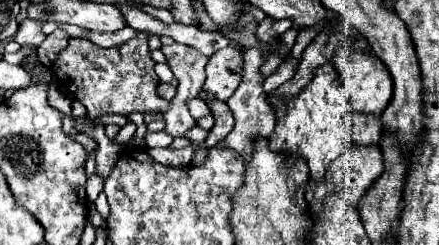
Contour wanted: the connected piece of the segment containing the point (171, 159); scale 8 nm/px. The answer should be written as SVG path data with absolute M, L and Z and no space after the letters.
M192 142L190 146L181 149L172 149L170 147L148 148L147 151L158 163L172 167L181 167L191 163L196 149L196 144Z

